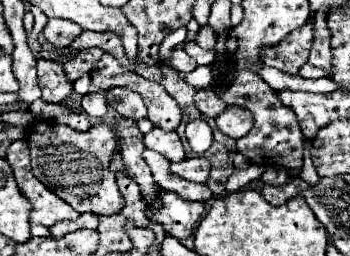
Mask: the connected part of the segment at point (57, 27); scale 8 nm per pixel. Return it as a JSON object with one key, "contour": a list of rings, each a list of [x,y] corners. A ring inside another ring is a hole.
{"contour":[[[51,19],[51,21],[47,21],[47,25],[43,29],[43,37],[49,43],[53,43],[57,49],[65,49],[65,47],[69,47],[81,35],[81,31],[83,29],[77,23]]]}

